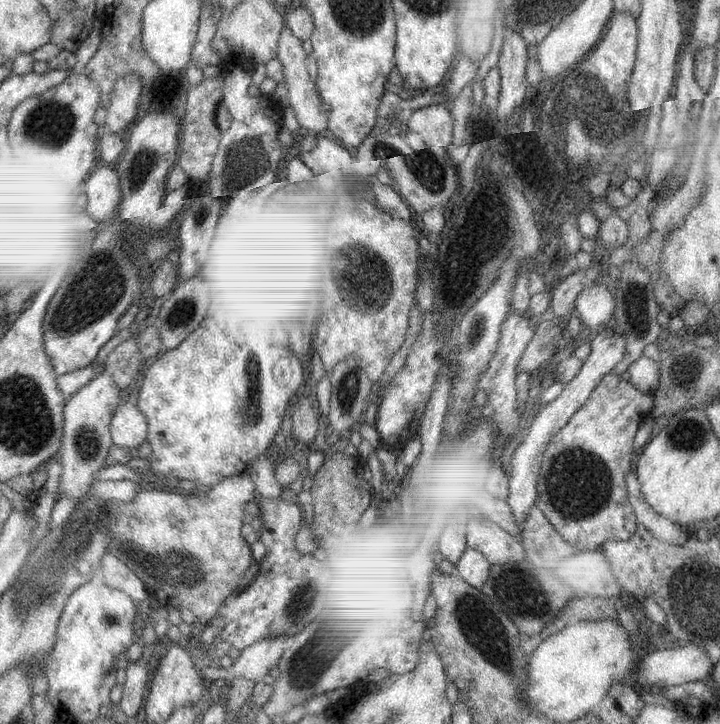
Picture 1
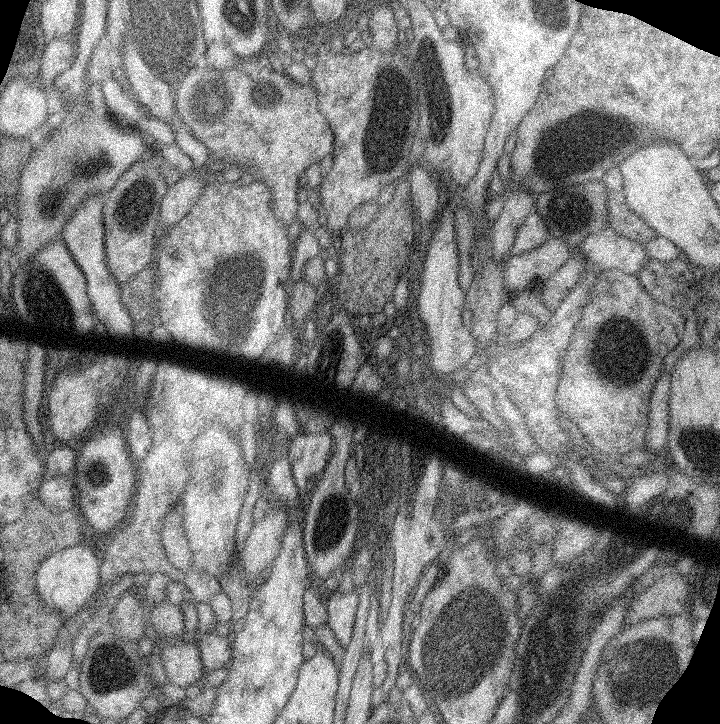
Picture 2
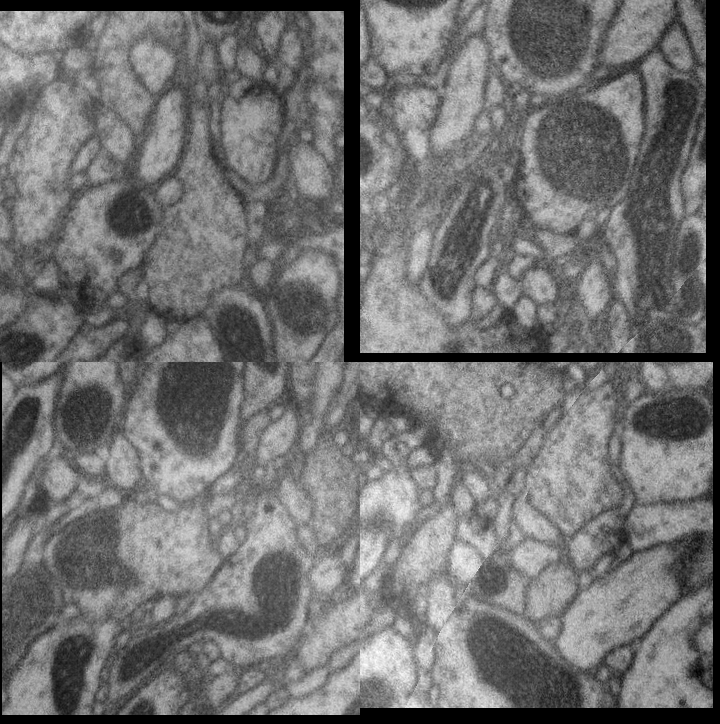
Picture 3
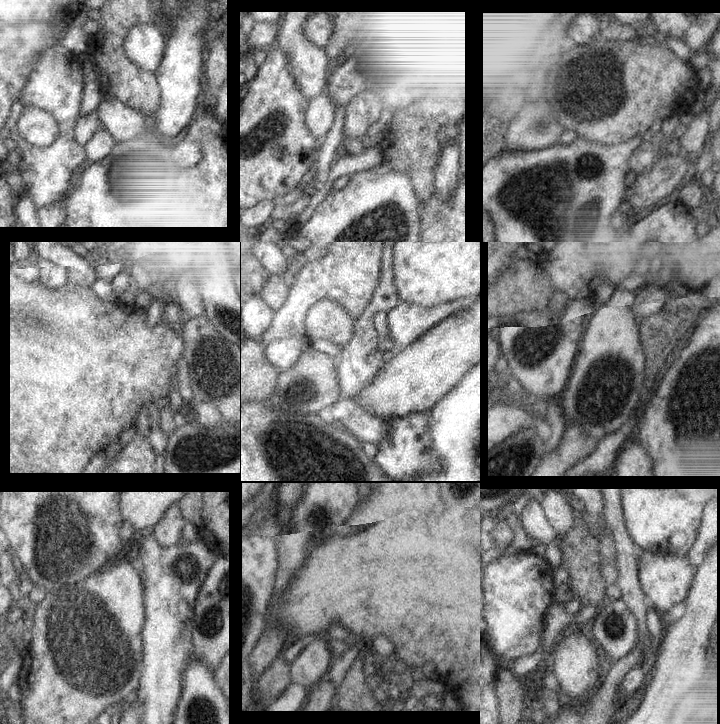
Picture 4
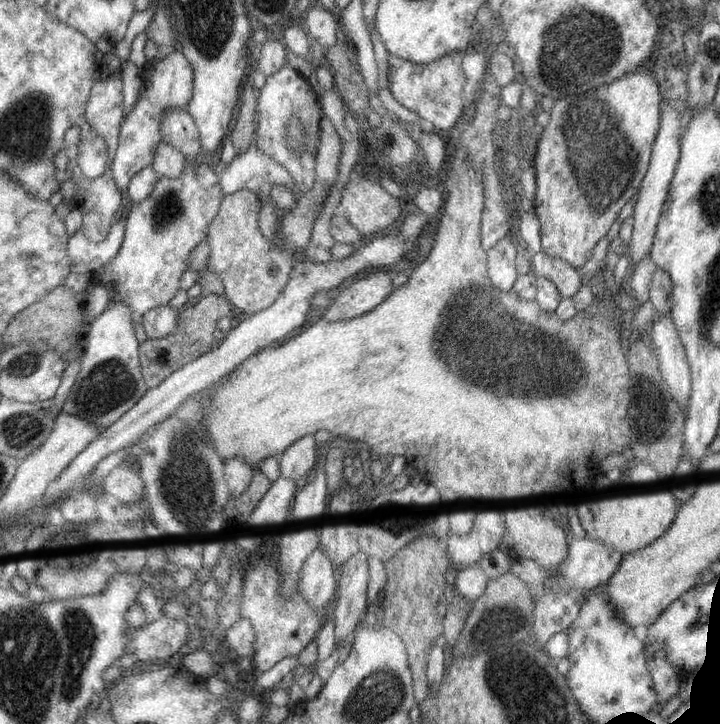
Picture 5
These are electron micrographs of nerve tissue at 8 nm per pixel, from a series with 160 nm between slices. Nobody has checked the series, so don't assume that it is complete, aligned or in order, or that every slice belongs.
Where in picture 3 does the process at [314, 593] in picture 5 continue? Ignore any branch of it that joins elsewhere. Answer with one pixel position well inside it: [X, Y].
[329, 572]

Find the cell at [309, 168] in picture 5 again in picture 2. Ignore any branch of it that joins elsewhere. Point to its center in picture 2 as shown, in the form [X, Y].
[214, 496]

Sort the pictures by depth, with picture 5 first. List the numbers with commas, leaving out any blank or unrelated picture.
5, 4, 3, 2, 1

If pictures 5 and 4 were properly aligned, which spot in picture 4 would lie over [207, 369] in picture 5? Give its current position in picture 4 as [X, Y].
[719, 337]

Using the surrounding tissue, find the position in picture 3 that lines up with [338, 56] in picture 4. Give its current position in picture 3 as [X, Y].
[333, 525]

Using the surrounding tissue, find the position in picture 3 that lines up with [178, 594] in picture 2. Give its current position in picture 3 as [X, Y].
[237, 79]

